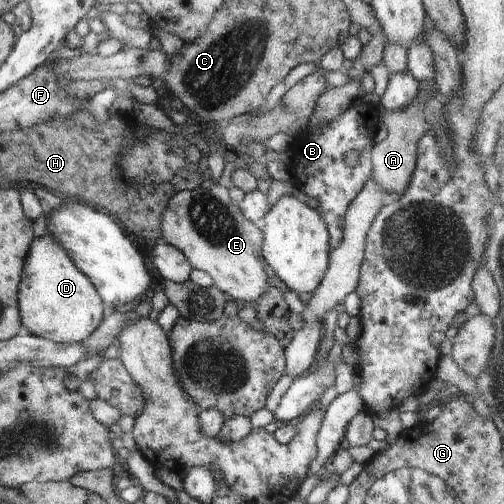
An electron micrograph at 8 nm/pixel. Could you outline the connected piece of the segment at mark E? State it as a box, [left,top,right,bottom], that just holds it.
[161,182,269,304]

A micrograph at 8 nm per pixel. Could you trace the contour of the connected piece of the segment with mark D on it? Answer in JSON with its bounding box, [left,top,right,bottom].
[18,233,104,344]

